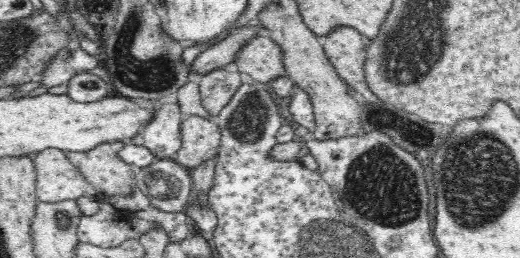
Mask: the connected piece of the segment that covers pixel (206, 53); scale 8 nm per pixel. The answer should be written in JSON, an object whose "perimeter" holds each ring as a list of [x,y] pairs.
{"perimeter":[[[244,26],[235,31],[232,37],[206,48],[190,66],[192,72],[208,74],[234,62],[237,55],[236,51],[252,37],[255,37],[257,33],[258,31],[254,27]]]}

